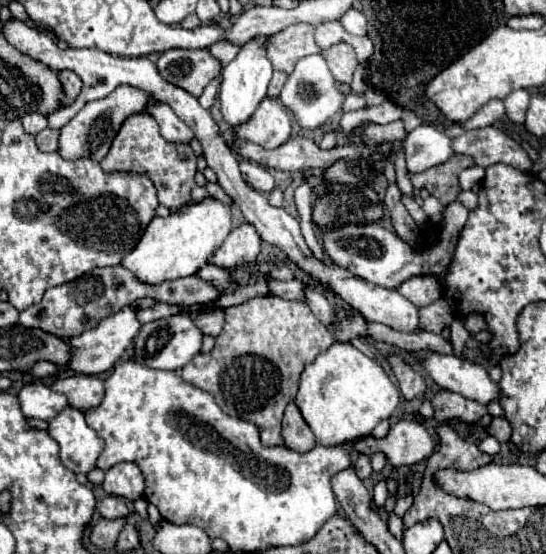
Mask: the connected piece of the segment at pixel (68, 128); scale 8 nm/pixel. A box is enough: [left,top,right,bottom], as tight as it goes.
[59,85,155,161]

